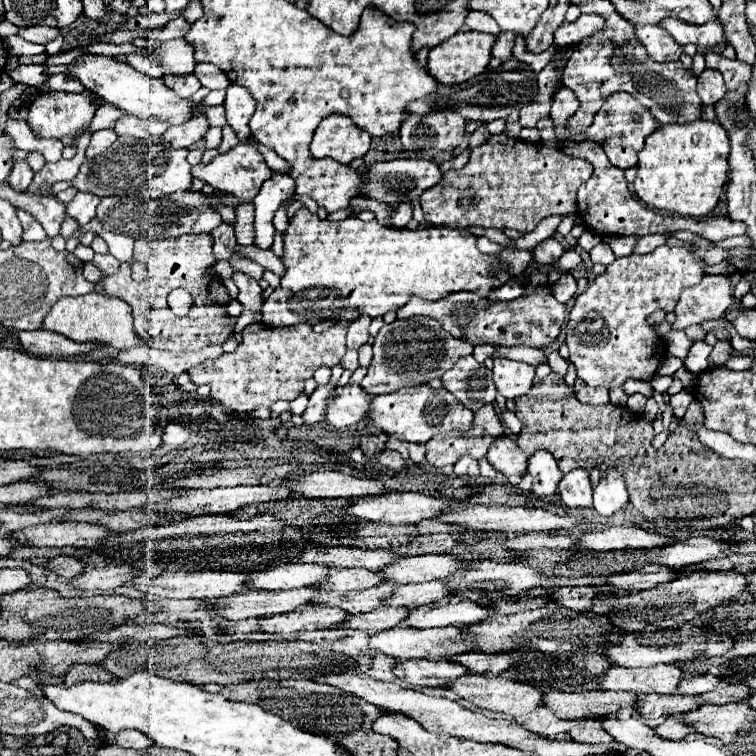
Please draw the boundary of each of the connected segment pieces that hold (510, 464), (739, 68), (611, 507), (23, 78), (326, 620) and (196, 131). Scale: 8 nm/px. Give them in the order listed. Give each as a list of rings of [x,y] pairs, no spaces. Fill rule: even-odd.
[[[506,435],[494,439],[486,459],[506,477],[522,477],[528,471],[528,455],[516,445],[512,437]]]
[[[716,53],[706,55],[706,65],[708,65],[708,69],[714,69],[714,71],[722,73],[728,91],[736,91],[742,83],[748,83],[750,77],[752,77],[750,65],[740,63],[738,59],[730,61],[730,59],[726,59],[722,55],[716,55]]]
[[[610,469],[606,473],[606,477],[602,477],[600,483],[594,487],[594,509],[604,517],[610,517],[616,511],[624,509],[628,505],[628,501],[630,501],[630,497],[628,497],[624,479],[614,469]]]
[[[20,65],[18,69],[14,69],[10,73],[10,77],[16,81],[16,83],[22,83],[22,85],[32,85],[32,87],[40,87],[44,83],[48,83],[48,69],[44,65]]]
[[[306,605],[306,607],[294,609],[290,613],[282,613],[282,615],[262,619],[258,623],[258,631],[276,633],[282,639],[292,639],[292,637],[300,635],[302,631],[330,629],[332,621],[336,621],[336,617],[338,617],[338,623],[340,623],[346,615],[348,613],[344,613],[340,609],[330,609],[330,607],[324,607],[324,605]],[[332,611],[336,611],[334,617],[332,617]]]
[[[200,115],[196,119],[190,119],[182,125],[176,127],[168,127],[166,133],[162,135],[162,139],[166,143],[170,143],[172,147],[192,147],[196,141],[200,141],[208,131],[208,119],[206,115]]]

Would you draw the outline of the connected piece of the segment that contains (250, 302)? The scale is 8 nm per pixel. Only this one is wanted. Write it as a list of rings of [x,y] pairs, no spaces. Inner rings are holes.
[[[240,271],[234,273],[234,281],[236,281],[238,289],[240,289],[236,299],[242,303],[242,307],[252,311],[252,313],[260,313],[264,299],[262,299],[262,287],[258,285],[258,281],[252,279],[252,277],[246,277]]]

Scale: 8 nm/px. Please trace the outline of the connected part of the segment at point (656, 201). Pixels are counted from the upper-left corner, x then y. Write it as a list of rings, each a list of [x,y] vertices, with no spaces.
[[[698,119],[688,125],[660,125],[646,137],[646,145],[638,153],[634,191],[640,201],[660,211],[678,213],[682,217],[704,217],[714,211],[724,191],[728,153],[728,135],[716,121]]]

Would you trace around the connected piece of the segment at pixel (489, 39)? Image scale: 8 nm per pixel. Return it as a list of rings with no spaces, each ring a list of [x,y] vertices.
[[[460,31],[446,43],[440,43],[438,47],[430,49],[428,55],[428,73],[442,85],[458,85],[464,83],[476,75],[480,75],[490,61],[490,49],[494,45],[494,35],[488,33],[478,33],[478,31]]]

